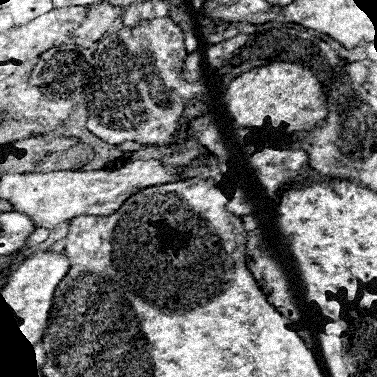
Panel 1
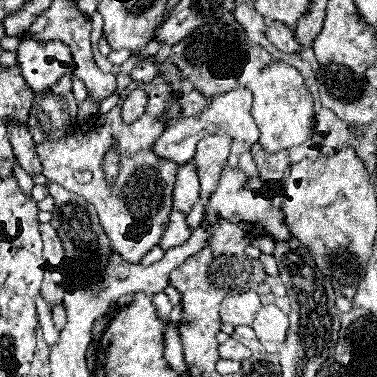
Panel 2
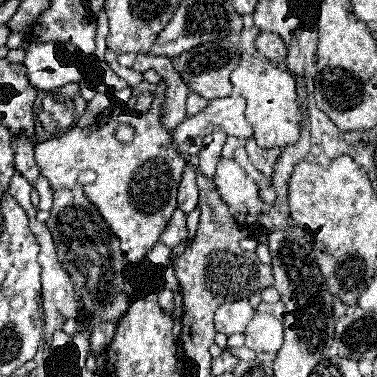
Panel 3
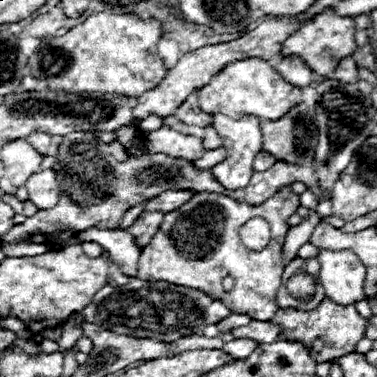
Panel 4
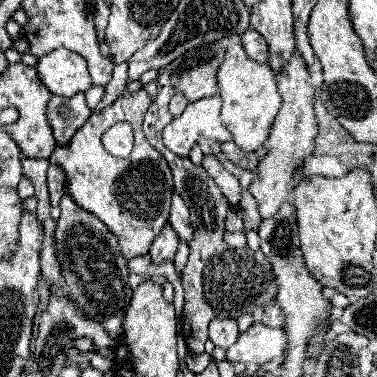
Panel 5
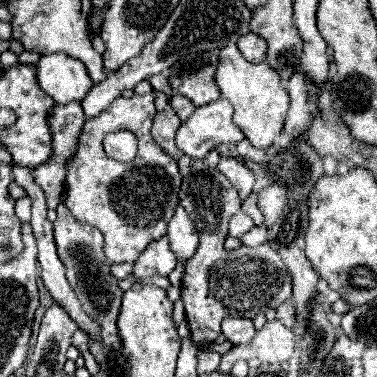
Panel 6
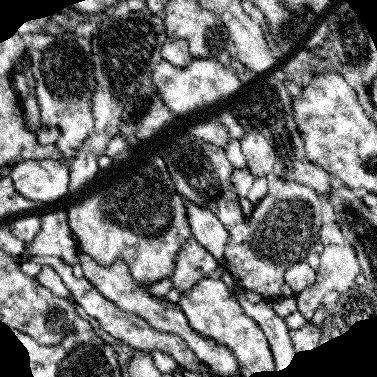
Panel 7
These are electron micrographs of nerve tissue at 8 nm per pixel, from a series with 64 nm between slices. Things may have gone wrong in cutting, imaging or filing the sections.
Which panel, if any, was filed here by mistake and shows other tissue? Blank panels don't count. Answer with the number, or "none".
1

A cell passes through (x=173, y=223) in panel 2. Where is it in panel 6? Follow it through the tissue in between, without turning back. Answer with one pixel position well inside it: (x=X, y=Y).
(x=157, y=260)

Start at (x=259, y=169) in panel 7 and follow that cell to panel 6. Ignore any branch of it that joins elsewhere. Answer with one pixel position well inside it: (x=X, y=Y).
(x=271, y=201)

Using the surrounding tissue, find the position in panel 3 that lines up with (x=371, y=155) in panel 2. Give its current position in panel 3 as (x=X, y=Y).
(x=367, y=161)

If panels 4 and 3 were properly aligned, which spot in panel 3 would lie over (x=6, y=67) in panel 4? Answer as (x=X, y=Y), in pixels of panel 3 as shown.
(x=360, y=329)

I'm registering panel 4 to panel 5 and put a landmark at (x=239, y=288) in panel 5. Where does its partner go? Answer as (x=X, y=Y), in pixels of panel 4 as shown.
(x=75, y=163)

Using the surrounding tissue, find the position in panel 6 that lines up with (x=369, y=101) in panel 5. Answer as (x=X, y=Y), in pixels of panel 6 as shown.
(x=371, y=94)

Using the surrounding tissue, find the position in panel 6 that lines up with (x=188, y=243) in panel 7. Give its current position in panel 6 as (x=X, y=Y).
(x=160, y=246)

